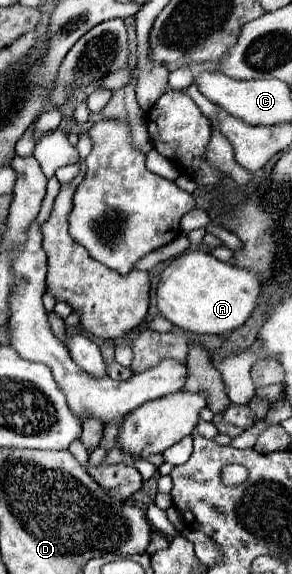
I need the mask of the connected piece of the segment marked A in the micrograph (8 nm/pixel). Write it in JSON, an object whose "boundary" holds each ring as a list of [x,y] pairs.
{"boundary":[[[190,250],[174,258],[160,274],[156,288],[156,304],[166,320],[194,334],[216,336],[224,336],[240,328],[256,308],[258,296],[260,284],[254,272],[236,268],[228,262],[220,262],[202,250]]]}

